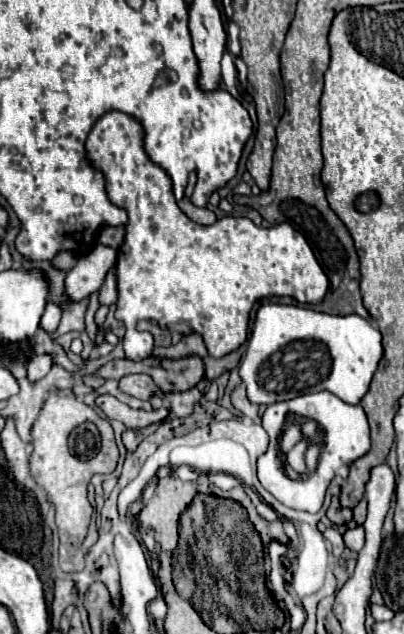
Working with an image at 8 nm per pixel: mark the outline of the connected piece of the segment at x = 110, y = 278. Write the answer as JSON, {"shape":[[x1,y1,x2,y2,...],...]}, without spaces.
{"shape":[[111,269,105,277,103,287,99,289,99,303,101,305,113,305,117,301,117,285,115,285,115,271]]}

